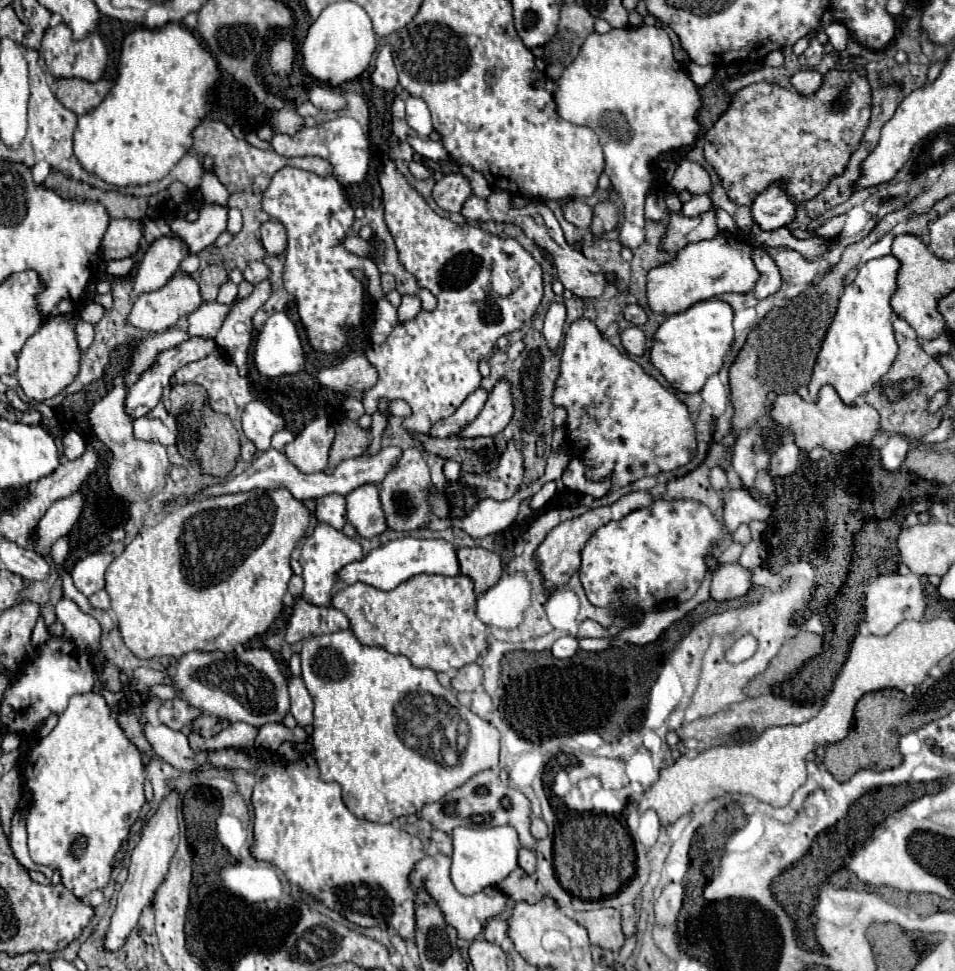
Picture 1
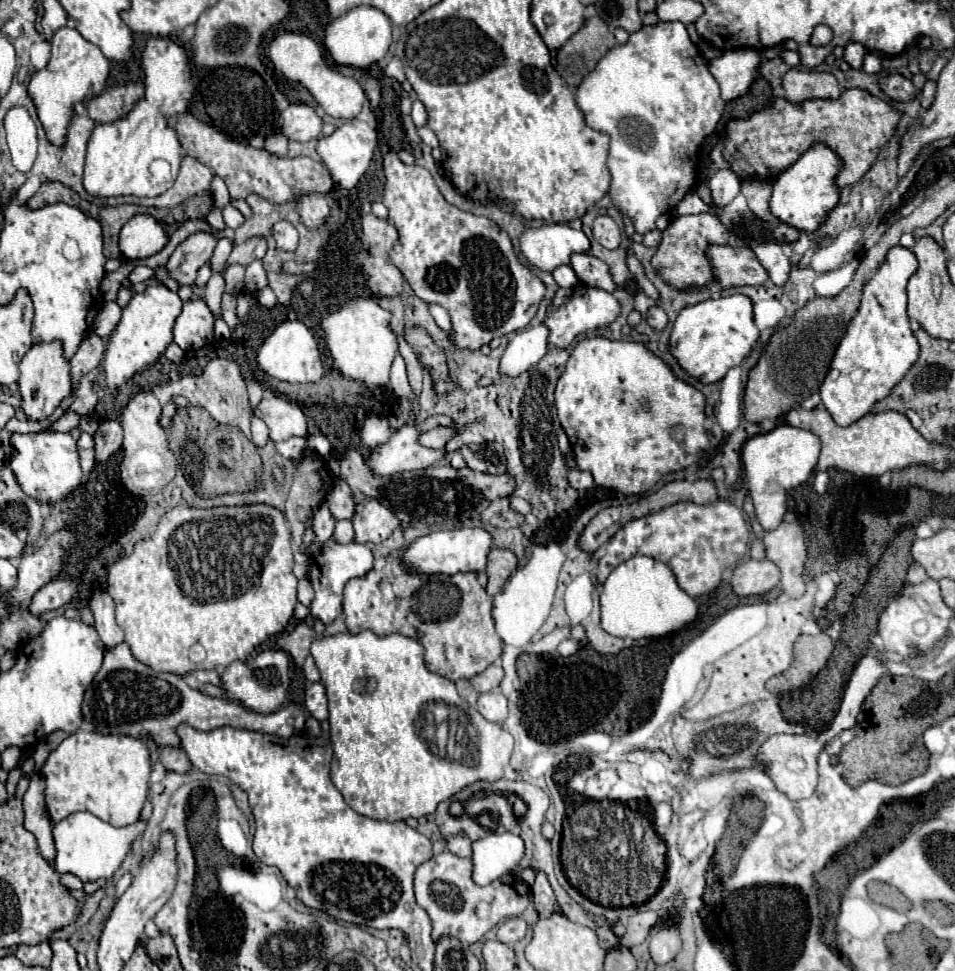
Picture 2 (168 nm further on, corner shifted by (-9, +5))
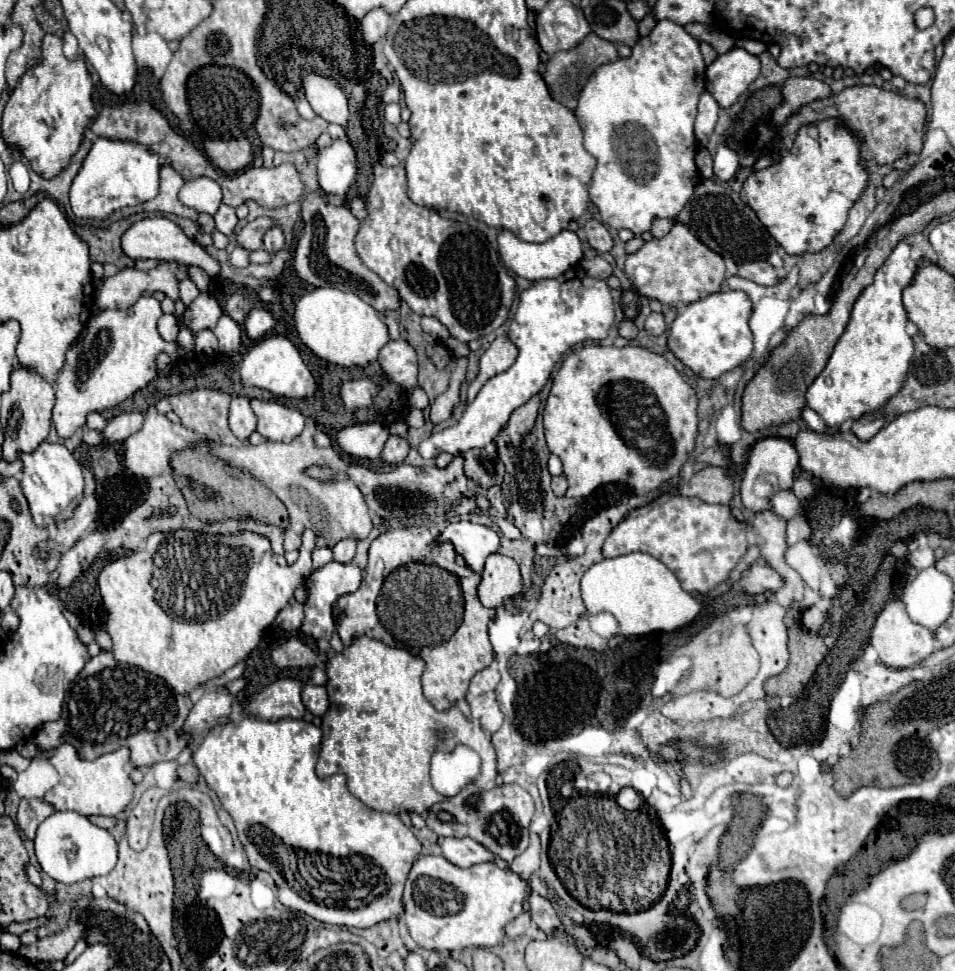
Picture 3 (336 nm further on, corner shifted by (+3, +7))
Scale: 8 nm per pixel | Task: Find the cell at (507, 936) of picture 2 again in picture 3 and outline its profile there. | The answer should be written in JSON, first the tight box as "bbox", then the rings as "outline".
{"bbox":[504,912,530,938],"outline":[[[524,912],[522,916],[518,916],[518,918],[514,918],[512,922],[508,922],[506,928],[504,928],[504,932],[506,932],[508,938],[516,938],[516,936],[524,934],[524,930],[526,930],[528,924],[530,924],[530,914]]]}

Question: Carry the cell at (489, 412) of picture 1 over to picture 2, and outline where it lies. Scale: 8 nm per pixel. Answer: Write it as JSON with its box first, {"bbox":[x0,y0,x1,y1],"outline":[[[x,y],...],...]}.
{"bbox":[418,426,452,448],"outline":[[[438,426],[438,428],[432,428],[432,430],[426,430],[426,432],[420,432],[418,436],[418,442],[426,448],[444,448],[444,444],[452,438],[452,428],[446,428],[446,426]]]}

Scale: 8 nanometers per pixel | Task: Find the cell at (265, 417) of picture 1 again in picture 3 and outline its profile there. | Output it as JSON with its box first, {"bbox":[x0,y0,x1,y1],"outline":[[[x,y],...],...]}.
{"bbox":[250,398,304,442],"outline":[[[256,398],[250,400],[250,406],[258,418],[258,432],[266,440],[292,442],[304,428],[304,416],[294,408]]]}

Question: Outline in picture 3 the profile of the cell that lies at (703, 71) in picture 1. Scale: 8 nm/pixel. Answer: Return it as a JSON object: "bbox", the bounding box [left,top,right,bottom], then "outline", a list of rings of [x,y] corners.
{"bbox":[706,46,760,108],"outline":[[[734,46],[706,68],[706,90],[720,108],[732,106],[760,74],[760,58]]]}

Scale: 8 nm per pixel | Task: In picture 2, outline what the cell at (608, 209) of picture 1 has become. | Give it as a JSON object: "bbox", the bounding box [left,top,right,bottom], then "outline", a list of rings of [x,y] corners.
{"bbox":[592,214,622,250],"outline":[[[606,214],[606,216],[598,216],[594,220],[594,228],[592,228],[592,234],[594,238],[608,250],[614,250],[620,246],[622,242],[622,236],[620,236],[620,228],[618,224]]]}

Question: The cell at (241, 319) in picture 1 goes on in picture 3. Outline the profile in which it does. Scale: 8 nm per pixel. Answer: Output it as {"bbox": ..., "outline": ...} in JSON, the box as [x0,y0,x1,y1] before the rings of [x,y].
{"bbox":[230,396,256,440],"outline":[[[234,396],[230,404],[230,430],[238,440],[248,440],[248,436],[256,430],[256,416],[250,408],[248,398]]]}

